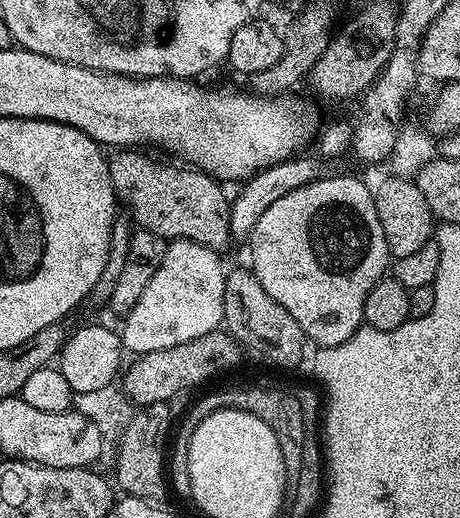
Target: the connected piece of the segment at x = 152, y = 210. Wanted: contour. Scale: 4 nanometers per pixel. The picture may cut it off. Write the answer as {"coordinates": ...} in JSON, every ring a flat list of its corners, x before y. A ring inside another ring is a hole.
{"coordinates":[[119,151,119,153,114,158,113,156,108,160,107,166,109,167,109,175,111,176,111,185,115,189,118,200,120,202,123,201,128,205,130,210,129,216,134,222,136,226,140,229,144,229,145,231,153,231,153,235,161,235,166,241,180,241,181,239,189,239,193,243,201,243,205,247,209,247,210,249,216,251,223,251,223,248,226,247,227,244,233,241,231,235,231,228,229,227,229,215,231,214,231,207,229,204,229,197,226,197,223,194,224,186,220,184,216,178,211,177,209,174,203,172,202,169,196,169,194,167,184,167,182,164,179,165,150,165,149,162,143,161,142,152,139,151]]}

